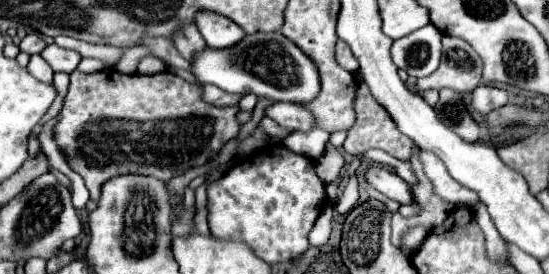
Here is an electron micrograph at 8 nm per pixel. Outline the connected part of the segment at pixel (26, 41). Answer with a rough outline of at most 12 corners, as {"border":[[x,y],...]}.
{"border":[[28,34],[20,42],[20,50],[40,54],[46,48],[42,36]]}

